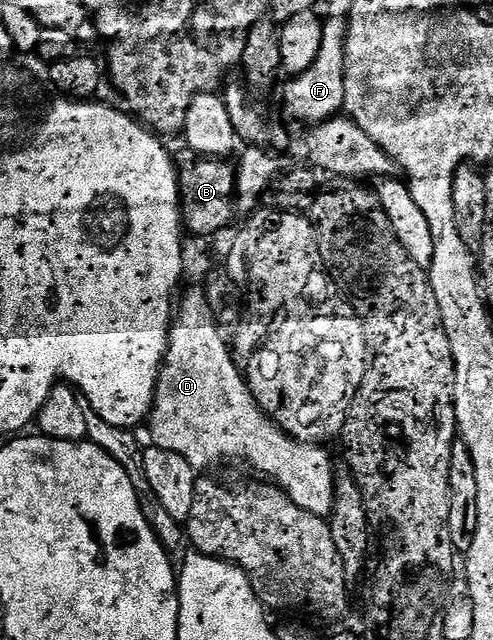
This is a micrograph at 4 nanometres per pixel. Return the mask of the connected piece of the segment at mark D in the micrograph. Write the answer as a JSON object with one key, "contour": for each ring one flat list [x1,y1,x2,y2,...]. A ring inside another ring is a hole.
{"contour":[[205,290,190,291,182,299,182,304,177,304,176,314,172,319,170,328,170,342,166,344,166,356,162,362,162,368,158,370,158,384,154,390,154,407,150,410,148,420,148,428,150,427,149,442,160,449,168,449,168,453,180,453,180,457,184,457,184,461,188,461,188,465,194,467,195,472,210,471,213,467,218,467,221,463,243,463,246,467,251,467,255,471,255,476,261,477,263,480,269,481,273,486,279,487,293,503,300,505,300,509,304,509,313,515,329,516,331,509,334,507,334,484,336,482,336,470,334,471,334,463,330,460,330,455,326,452,325,446,317,443,301,443,298,439,291,438,287,435,265,411,259,407,258,402,254,399,254,394,250,392,250,386,246,384,246,376,240,370,239,364,236,362,235,356,232,354,231,348,228,346,228,339,222,336,222,331,218,328,216,320,216,312,209,307,208,297]]}

